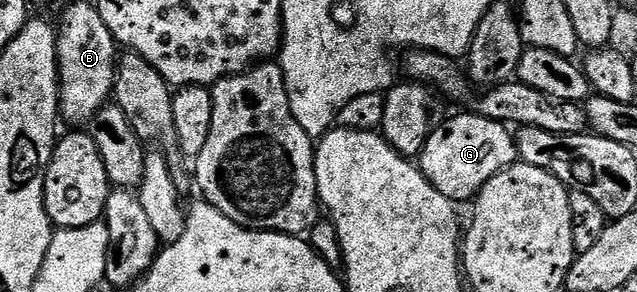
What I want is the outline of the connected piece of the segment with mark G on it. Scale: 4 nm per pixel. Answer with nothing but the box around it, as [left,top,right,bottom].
[418,114,517,202]

